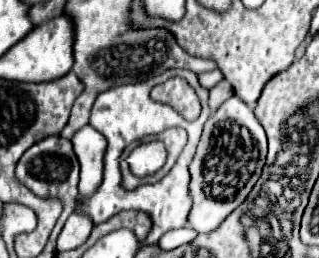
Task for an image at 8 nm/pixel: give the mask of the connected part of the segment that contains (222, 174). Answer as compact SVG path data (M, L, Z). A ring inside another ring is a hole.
M238 96L228 98L206 122L202 142L198 144L198 154L192 162L194 206L188 226L200 234L216 230L246 200L252 186L260 178L264 160L266 134L254 110L250 110L250 106L246 106Z

